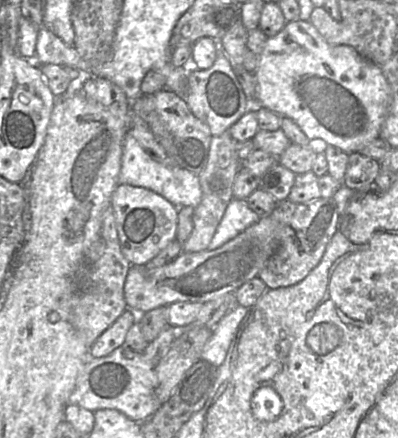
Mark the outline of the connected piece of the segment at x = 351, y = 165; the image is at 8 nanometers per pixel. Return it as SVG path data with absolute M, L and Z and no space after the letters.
M359 152L349 154L343 183L353 191L370 189L381 169L380 162Z

